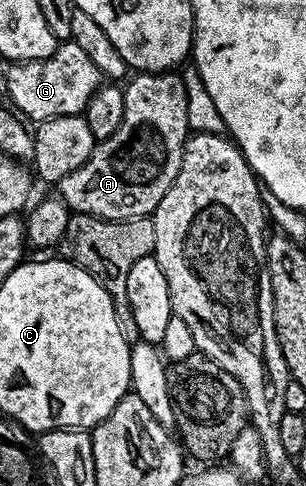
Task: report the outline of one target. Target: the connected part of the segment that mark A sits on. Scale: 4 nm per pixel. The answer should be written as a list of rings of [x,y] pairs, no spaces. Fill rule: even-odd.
[[[175,72],[138,73],[124,87],[125,114],[122,124],[109,138],[98,141],[87,161],[73,174],[61,178],[57,185],[58,195],[67,203],[72,213],[80,212],[102,220],[136,220],[139,216],[150,217],[165,198],[165,190],[173,186],[177,170],[181,170],[183,145],[189,135],[187,127],[186,88],[182,77]]]

